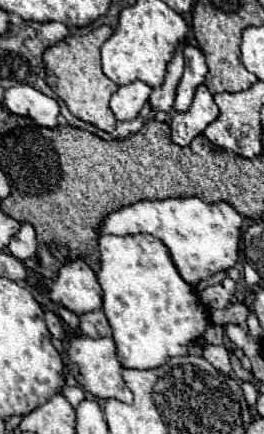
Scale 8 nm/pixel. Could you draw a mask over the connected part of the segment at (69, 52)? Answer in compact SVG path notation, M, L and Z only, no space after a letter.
M102 25L88 35L66 37L64 41L46 49L46 53L44 53L46 83L50 85L50 89L68 105L68 109L74 117L78 117L86 123L92 123L98 129L108 131L108 133L112 133L116 129L116 117L110 111L108 101L110 101L110 95L118 89L118 85L102 73L100 47L112 33L114 33L112 27Z

